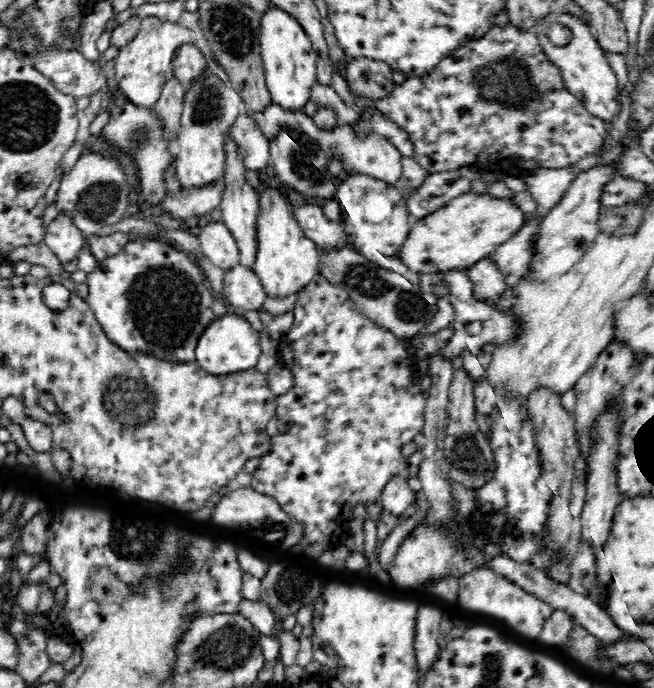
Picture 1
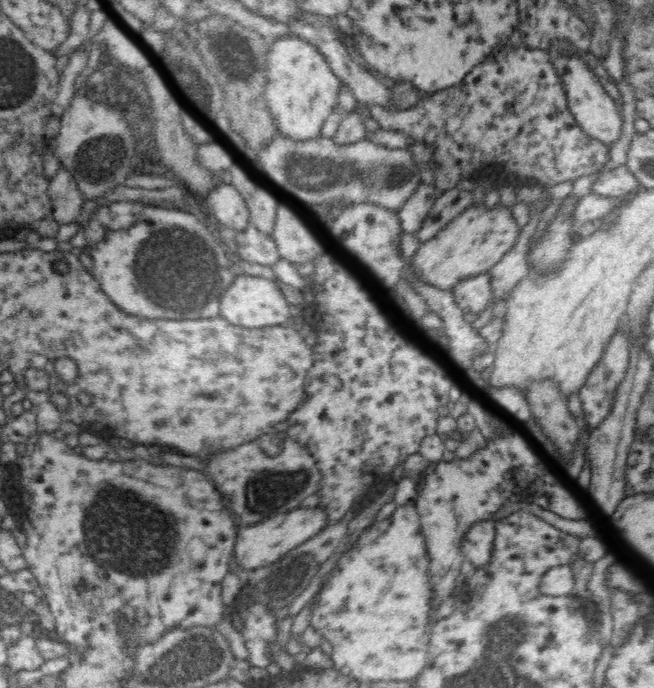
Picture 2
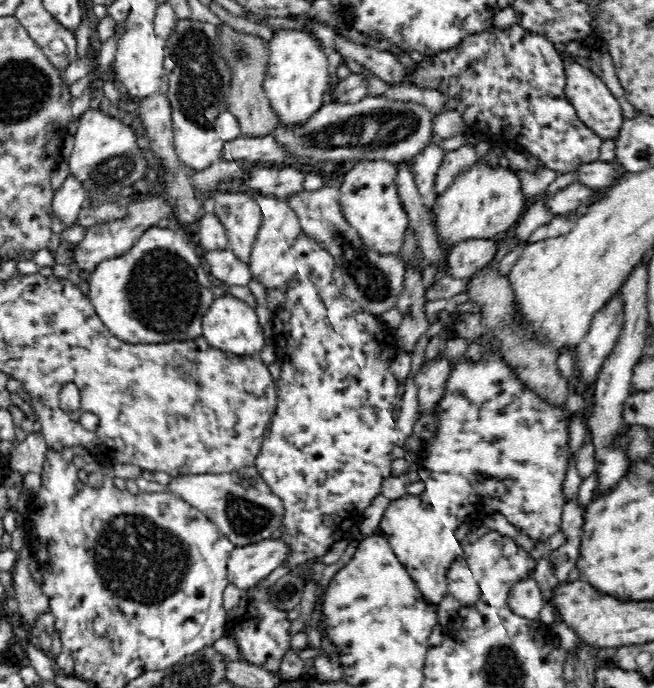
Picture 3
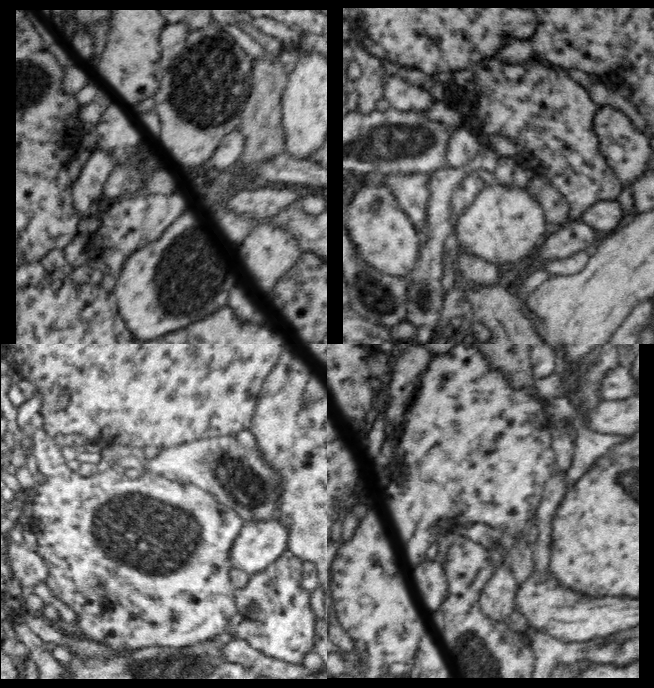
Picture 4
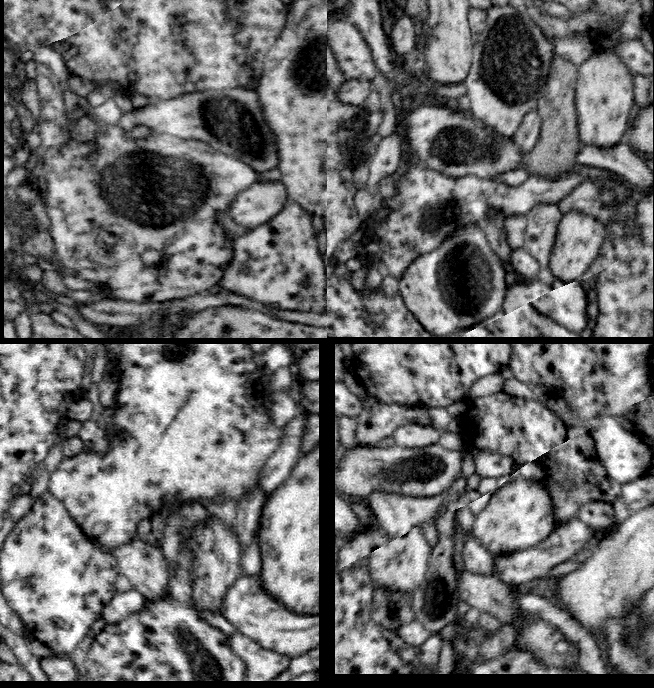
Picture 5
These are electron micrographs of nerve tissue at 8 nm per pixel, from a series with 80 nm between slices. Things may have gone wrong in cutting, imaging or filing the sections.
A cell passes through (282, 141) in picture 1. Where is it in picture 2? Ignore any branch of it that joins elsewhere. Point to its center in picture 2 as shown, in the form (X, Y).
(316, 171)

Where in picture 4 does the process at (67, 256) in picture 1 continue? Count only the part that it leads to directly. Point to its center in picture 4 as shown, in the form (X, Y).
(96, 172)

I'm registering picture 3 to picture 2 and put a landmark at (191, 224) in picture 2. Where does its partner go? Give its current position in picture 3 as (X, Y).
(178, 244)

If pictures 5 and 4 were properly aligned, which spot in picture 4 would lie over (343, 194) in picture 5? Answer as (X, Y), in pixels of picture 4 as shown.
(54, 195)

